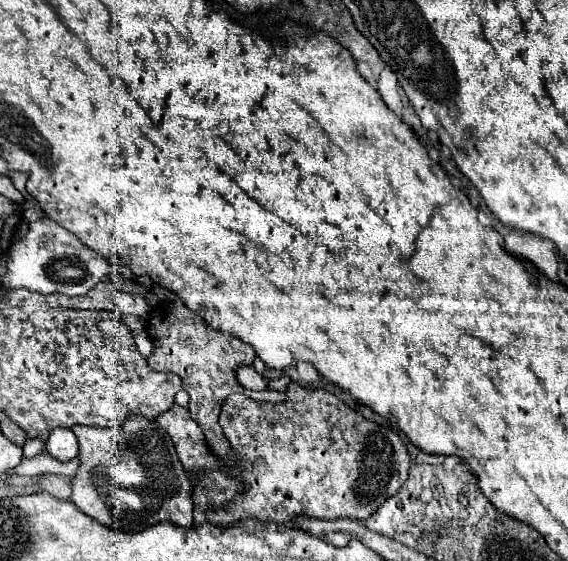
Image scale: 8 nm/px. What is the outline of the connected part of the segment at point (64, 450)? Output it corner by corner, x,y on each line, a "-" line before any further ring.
54,428
46,440
44,452
50,452
62,462
78,456
78,440
70,428

